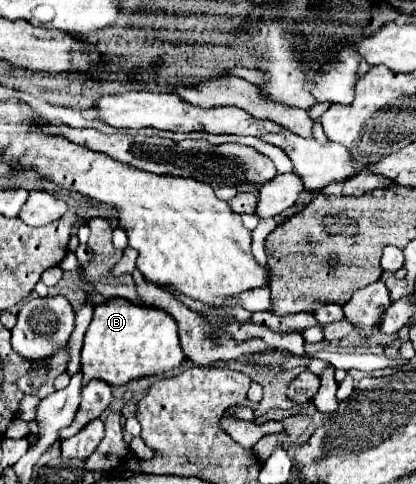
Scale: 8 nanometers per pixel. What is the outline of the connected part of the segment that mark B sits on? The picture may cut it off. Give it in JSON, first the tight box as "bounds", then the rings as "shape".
{"bounds":[82,299,186,387],"shape":[[[106,299],[104,303],[94,307],[94,317],[86,329],[84,347],[82,347],[82,375],[84,375],[82,385],[86,385],[92,379],[100,379],[108,383],[110,387],[122,387],[132,379],[156,377],[170,369],[176,369],[182,365],[184,359],[186,355],[180,349],[178,325],[168,313],[158,311],[158,309],[140,307],[128,299]]]}

